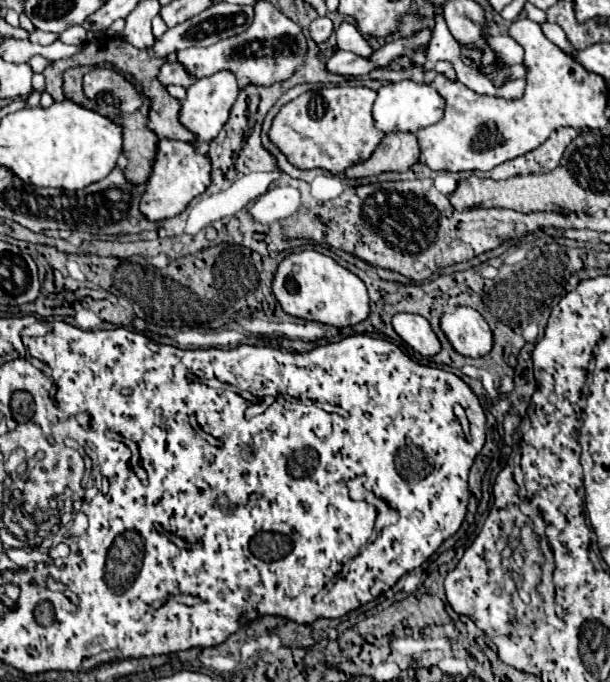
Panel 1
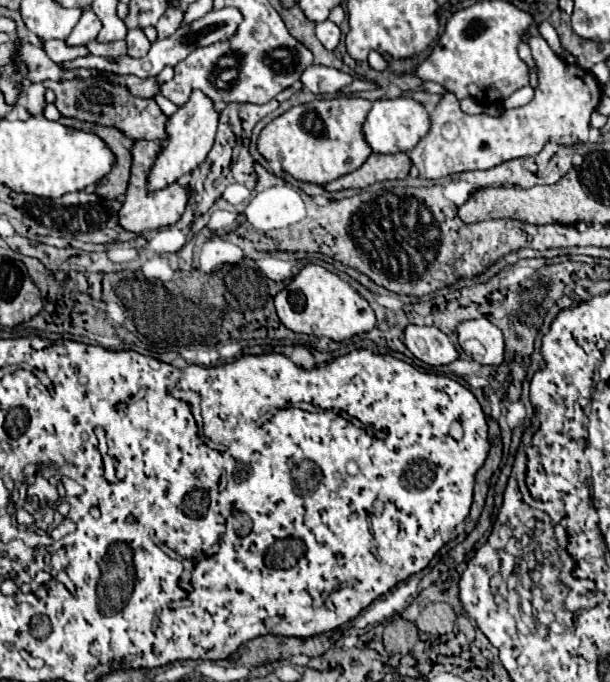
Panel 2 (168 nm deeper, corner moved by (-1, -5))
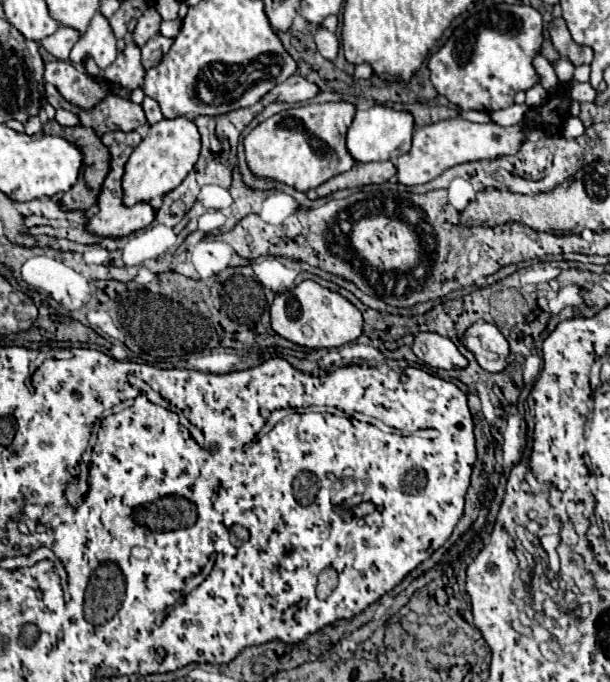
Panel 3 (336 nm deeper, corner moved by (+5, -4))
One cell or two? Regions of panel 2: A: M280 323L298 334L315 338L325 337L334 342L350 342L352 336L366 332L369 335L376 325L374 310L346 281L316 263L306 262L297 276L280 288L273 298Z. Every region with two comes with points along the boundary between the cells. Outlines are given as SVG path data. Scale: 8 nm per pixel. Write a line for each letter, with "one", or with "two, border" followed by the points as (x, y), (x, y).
A: one

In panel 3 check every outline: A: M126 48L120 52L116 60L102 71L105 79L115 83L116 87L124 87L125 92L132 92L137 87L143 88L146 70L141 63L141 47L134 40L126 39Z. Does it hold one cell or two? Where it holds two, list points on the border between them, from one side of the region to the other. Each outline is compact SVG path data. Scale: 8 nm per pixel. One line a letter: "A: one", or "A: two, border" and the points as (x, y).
A: one

